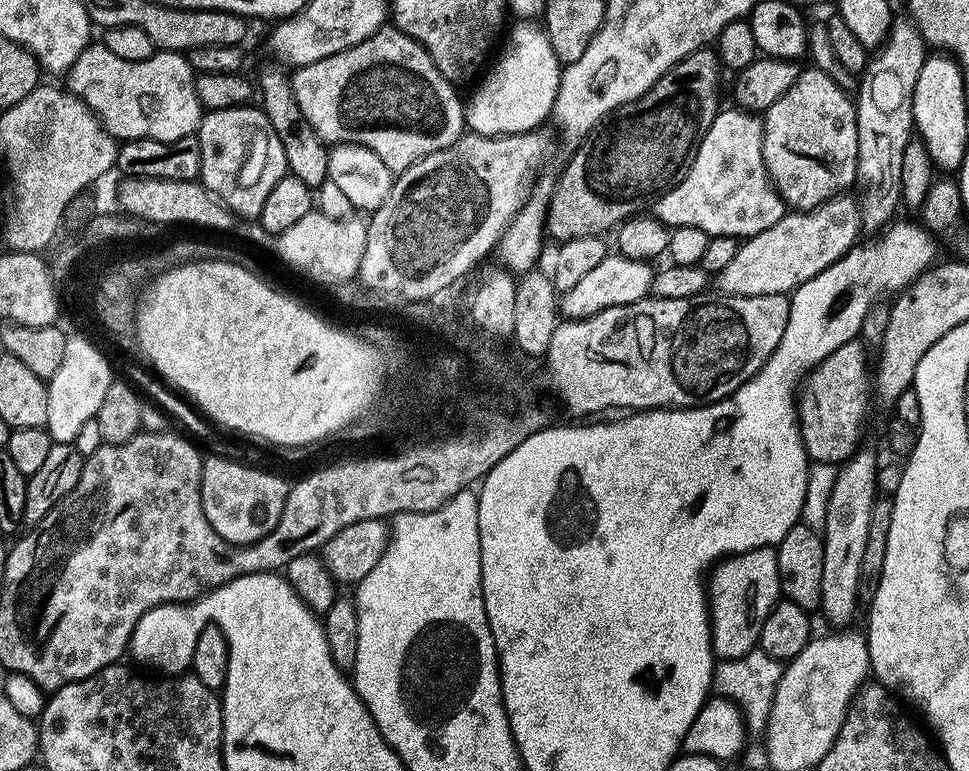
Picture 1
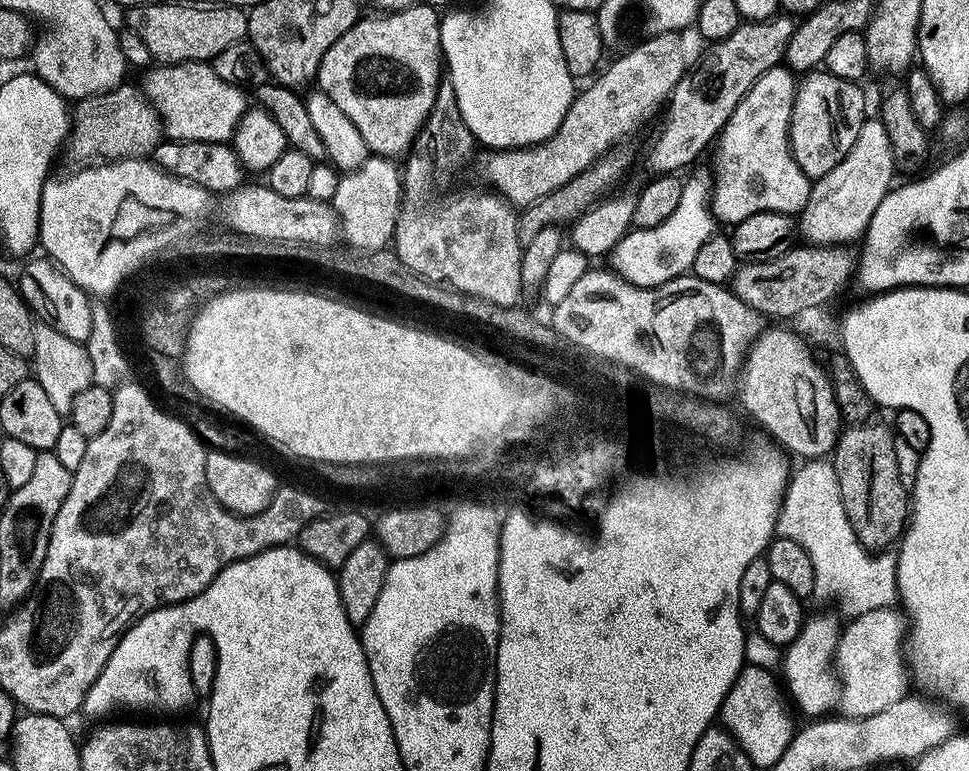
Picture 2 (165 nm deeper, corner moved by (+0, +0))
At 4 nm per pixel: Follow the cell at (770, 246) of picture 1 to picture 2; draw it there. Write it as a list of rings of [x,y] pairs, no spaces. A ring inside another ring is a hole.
[[[878,118],[865,119],[858,130],[858,138],[854,138],[854,146],[850,146],[850,154],[830,170],[830,174],[815,177],[810,198],[806,206],[798,214],[798,232],[805,236],[807,243],[812,246],[852,246],[863,237],[870,226],[870,218],[874,218],[874,210],[886,198],[893,187],[892,175],[897,175],[896,156],[892,153],[890,138],[886,134],[886,126]]]

